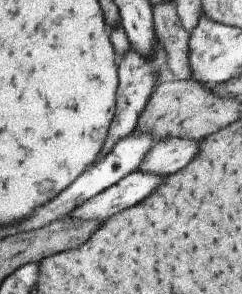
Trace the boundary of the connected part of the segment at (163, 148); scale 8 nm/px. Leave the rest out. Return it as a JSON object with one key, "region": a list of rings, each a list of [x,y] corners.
{"region":[[[161,138],[155,146],[145,154],[138,172],[149,172],[149,174],[171,174],[181,170],[187,162],[193,160],[197,154],[197,148],[201,146],[201,140],[187,140],[187,138]]]}

